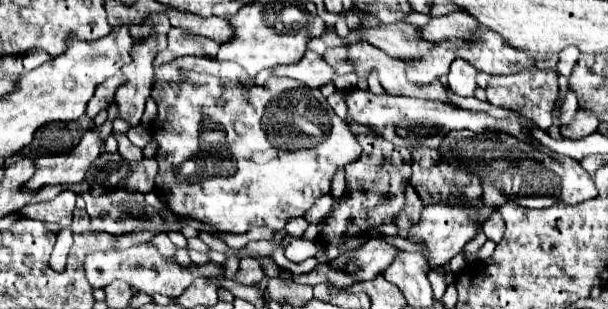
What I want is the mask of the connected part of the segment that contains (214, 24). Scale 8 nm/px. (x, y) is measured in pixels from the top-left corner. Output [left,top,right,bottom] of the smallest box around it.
[206,16,232,44]

